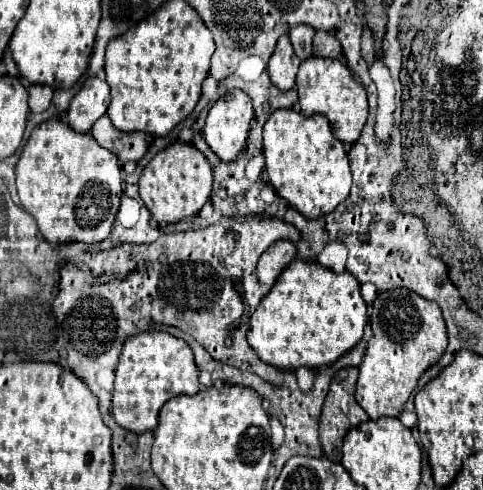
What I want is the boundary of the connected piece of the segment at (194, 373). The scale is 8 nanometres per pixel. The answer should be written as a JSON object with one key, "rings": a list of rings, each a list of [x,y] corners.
{"rings":[[[143,331],[125,341],[119,365],[115,371],[115,389],[113,389],[113,419],[117,425],[131,433],[145,433],[157,427],[161,407],[175,395],[195,395],[199,391],[199,369],[193,361],[193,351],[183,339],[177,339],[165,331]]]}

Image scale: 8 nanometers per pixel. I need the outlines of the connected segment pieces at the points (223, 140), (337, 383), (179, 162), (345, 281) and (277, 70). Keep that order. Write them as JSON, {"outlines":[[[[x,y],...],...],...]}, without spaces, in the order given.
{"outlines":[[[[231,89],[209,109],[203,137],[221,161],[233,161],[245,149],[251,119],[253,105],[241,89]]],[[[345,367],[345,369],[337,371],[331,379],[329,393],[323,403],[323,411],[321,411],[321,419],[319,419],[319,441],[325,451],[325,457],[331,459],[333,463],[341,461],[341,443],[343,443],[343,437],[347,435],[347,431],[369,419],[365,409],[355,401],[355,381],[357,381],[357,367]]],[[[173,143],[159,151],[143,169],[139,179],[139,195],[157,223],[177,223],[193,217],[209,201],[213,171],[209,161],[191,143]]],[[[295,259],[251,315],[247,341],[265,363],[277,369],[317,369],[353,349],[361,341],[365,325],[367,307],[351,273],[335,273],[317,261]]],[[[287,33],[281,35],[279,41],[277,41],[277,47],[275,47],[275,51],[273,51],[271,59],[269,59],[269,65],[267,65],[271,81],[279,89],[285,89],[285,91],[295,87],[299,65],[301,65],[301,61],[299,61],[299,57],[293,51],[289,35]]]]}

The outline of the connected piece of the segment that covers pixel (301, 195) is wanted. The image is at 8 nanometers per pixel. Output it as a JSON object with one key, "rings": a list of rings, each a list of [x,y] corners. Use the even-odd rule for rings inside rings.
{"rings":[[[277,109],[263,127],[263,155],[269,181],[303,217],[317,219],[343,203],[351,189],[347,151],[321,115],[305,117],[295,109]]]}

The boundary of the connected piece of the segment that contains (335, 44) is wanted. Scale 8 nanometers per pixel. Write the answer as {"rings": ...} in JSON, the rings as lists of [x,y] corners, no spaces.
{"rings":[[[317,31],[313,39],[313,53],[317,57],[331,57],[339,59],[341,57],[341,45],[335,37],[333,31]]]}

